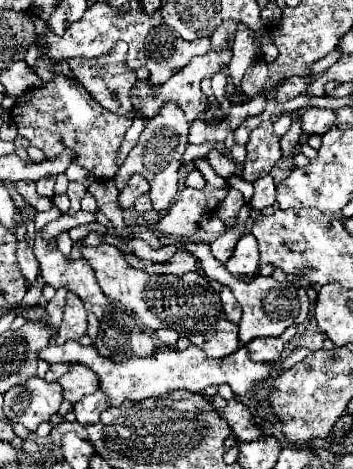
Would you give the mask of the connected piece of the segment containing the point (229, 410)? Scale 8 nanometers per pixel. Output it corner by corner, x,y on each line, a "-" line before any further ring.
214,395
208,399
208,403
212,405
212,409
222,417
226,419
226,423
230,425
232,433
240,439
240,441
256,441
260,439
264,433
254,425
252,421
252,415
248,411
248,407
240,401
236,401
234,397
232,399
222,399
220,395

